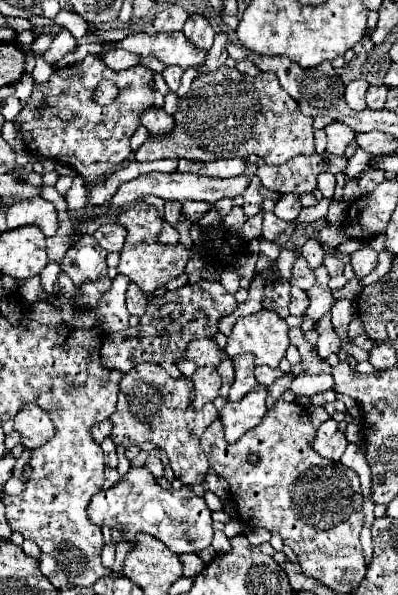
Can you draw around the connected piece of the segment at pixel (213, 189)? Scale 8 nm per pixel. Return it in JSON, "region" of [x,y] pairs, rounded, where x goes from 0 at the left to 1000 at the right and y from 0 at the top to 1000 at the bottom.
{"region":[[[374,291],[374,294],[354,294],[334,304],[309,308],[294,324],[249,351],[234,355],[234,361],[224,361],[214,371],[234,368],[234,365],[254,365],[254,361],[284,361],[289,355],[299,355],[314,345],[329,345],[334,338],[359,334],[364,328],[389,328],[405,331],[410,338],[460,338],[460,334],[500,334],[500,338],[520,338],[520,341],[540,341],[560,331],[590,331],[590,328],[611,328],[616,314],[626,311],[626,297],[585,297],[585,301],[535,301],[535,297],[500,297],[500,294],[480,294],[480,291]]]}

